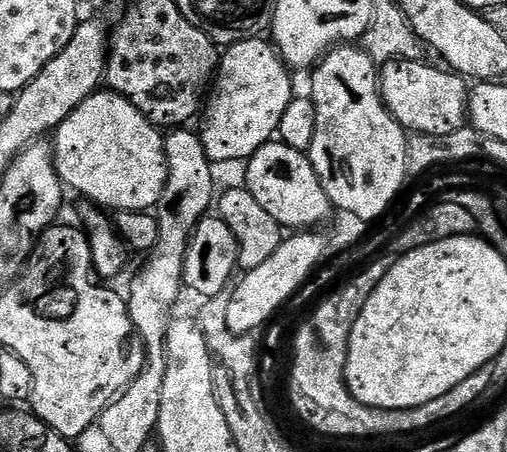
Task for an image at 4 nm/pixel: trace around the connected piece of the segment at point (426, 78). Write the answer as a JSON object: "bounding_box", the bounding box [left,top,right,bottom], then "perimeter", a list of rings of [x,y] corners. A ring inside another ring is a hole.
{"bounding_box":[380,59,470,137],"perimeter":[[[412,59],[388,61],[380,66],[381,97],[385,101],[385,106],[389,108],[389,114],[399,122],[402,129],[410,134],[442,137],[466,128],[469,116],[470,86],[461,74],[452,72],[440,64],[437,65],[424,65],[421,59]]]}

